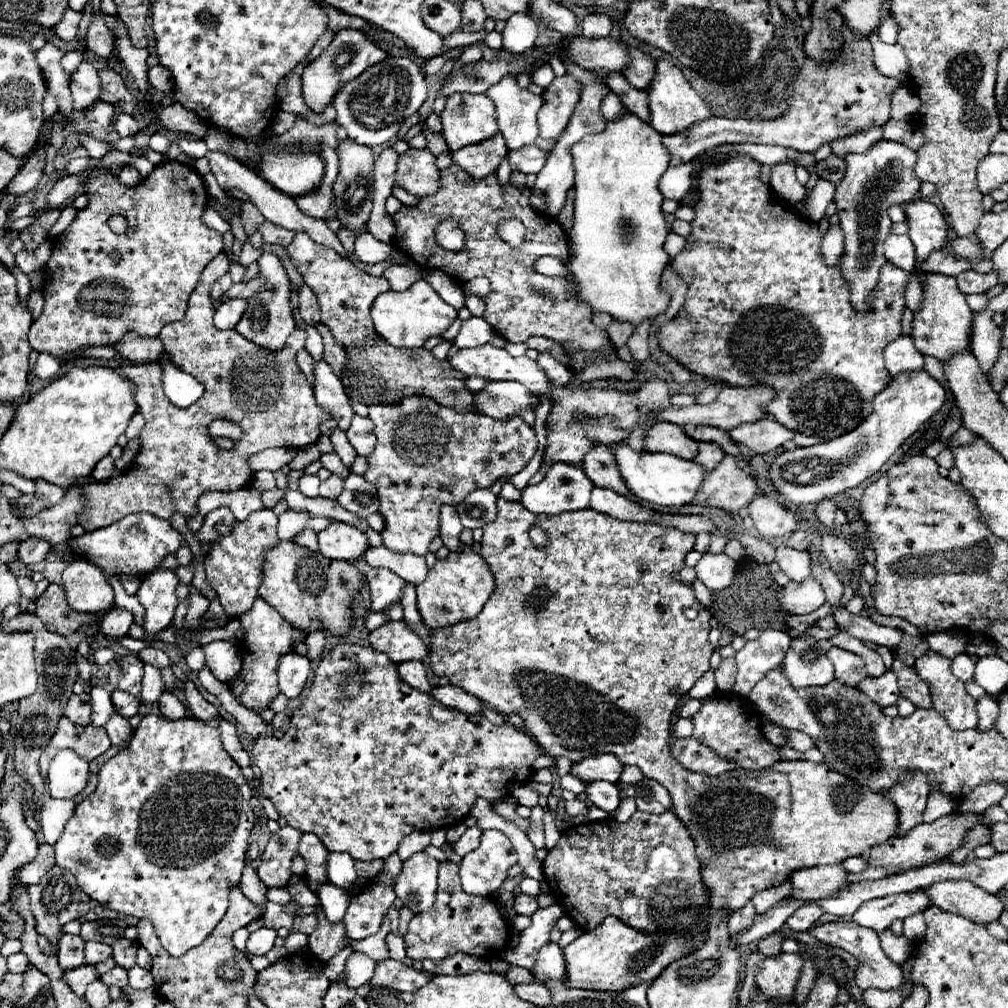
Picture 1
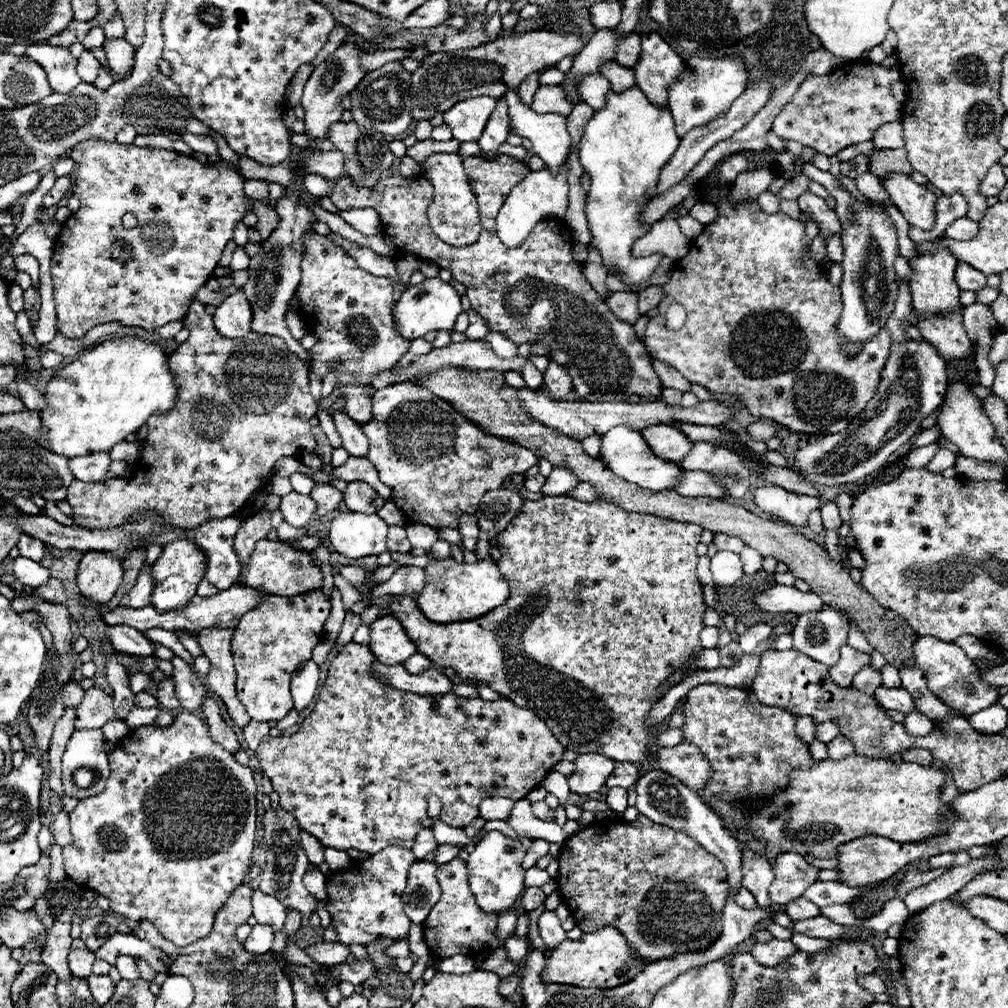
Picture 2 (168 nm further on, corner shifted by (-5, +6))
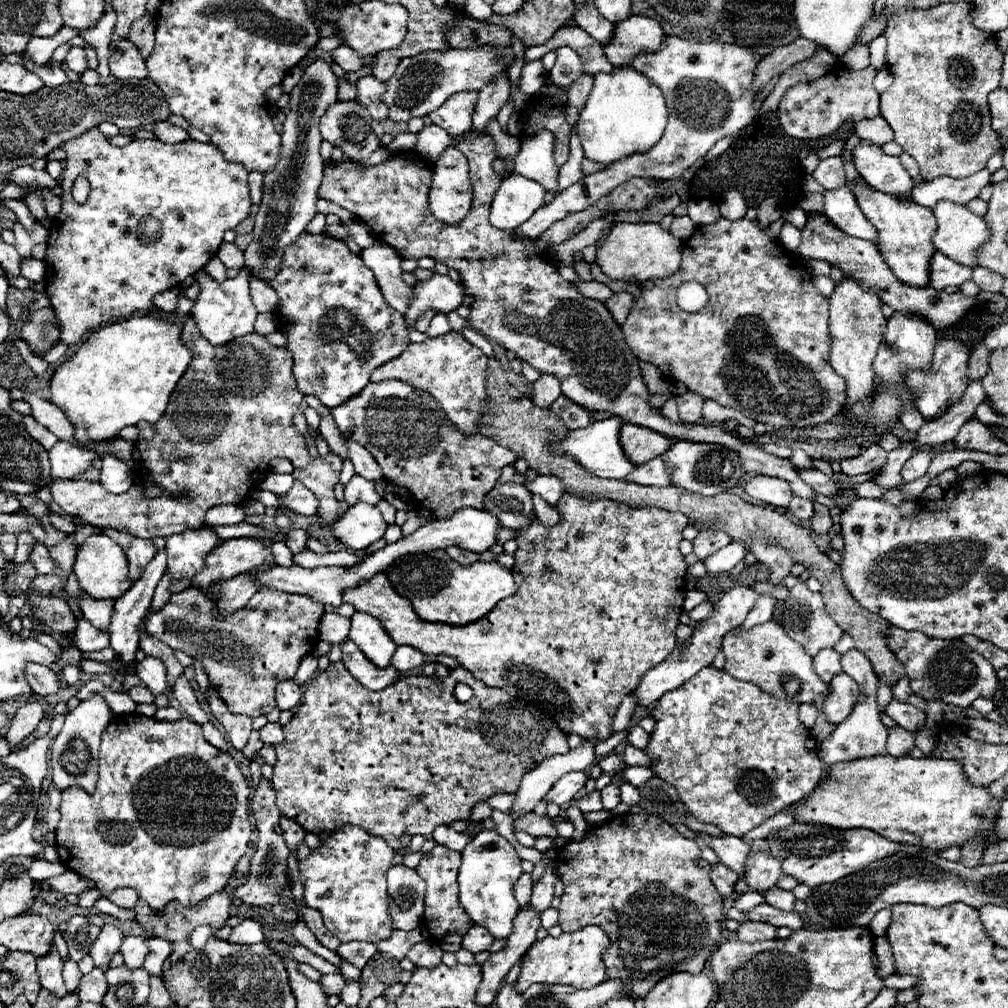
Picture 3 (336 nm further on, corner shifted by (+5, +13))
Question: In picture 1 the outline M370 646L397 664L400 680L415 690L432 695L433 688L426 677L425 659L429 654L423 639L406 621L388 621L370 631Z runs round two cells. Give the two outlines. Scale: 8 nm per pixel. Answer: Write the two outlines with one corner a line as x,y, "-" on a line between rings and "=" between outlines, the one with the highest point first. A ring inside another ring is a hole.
388,621
370,631
369,641
373,649
387,655
396,664
411,660
425,661
430,649
406,621
=
411,660
397,664
400,680
411,685
415,690
432,695
433,688
426,677
425,661

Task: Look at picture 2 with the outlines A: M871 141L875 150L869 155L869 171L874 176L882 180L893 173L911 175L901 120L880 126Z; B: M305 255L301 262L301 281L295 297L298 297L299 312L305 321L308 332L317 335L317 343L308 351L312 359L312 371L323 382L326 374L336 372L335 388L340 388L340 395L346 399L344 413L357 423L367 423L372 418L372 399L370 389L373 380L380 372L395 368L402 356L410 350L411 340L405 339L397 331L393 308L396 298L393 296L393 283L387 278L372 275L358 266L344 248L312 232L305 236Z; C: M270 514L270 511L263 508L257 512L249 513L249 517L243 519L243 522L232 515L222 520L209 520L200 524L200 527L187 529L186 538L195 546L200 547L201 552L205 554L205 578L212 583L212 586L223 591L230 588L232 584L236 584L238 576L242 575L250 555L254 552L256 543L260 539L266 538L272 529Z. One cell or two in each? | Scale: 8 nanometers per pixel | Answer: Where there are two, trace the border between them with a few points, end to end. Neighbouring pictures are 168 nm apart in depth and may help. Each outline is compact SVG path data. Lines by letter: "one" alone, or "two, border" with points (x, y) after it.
A: two, border (903, 148), (889, 148), (875, 150)
B: one
C: two, border (241, 522), (233, 538), (233, 549), (242, 570)

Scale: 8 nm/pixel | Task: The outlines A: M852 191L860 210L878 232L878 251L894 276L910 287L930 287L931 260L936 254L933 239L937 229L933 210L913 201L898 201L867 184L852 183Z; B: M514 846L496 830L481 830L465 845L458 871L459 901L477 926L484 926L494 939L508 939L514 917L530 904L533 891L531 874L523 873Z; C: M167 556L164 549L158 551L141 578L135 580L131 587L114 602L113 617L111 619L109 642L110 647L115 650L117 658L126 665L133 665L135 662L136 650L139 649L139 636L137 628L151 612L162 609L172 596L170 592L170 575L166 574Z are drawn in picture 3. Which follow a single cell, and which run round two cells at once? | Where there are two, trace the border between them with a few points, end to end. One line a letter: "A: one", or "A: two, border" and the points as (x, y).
A: one
B: two, border (522, 872), (512, 886), (512, 895), (521, 907)
C: two, border (165, 572), (159, 578), (153, 590), (150, 604), (146, 610), (147, 614)

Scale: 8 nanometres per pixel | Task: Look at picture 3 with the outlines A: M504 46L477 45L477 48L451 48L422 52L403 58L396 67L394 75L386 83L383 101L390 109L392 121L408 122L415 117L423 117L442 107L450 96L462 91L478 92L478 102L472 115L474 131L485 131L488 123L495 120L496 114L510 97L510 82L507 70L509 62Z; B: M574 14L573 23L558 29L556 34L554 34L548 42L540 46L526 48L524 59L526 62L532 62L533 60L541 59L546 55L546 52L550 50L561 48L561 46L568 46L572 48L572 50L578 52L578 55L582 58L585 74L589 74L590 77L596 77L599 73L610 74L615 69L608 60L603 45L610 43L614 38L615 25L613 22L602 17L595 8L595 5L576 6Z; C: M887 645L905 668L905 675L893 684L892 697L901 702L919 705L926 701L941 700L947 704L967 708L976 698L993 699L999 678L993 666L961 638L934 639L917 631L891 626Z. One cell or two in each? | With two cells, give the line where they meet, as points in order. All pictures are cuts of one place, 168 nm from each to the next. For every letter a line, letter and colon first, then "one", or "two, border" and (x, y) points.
A: two, border (505, 75), (503, 74), (493, 80), (478, 92)
B: two, border (573, 23), (588, 34), (603, 44)
C: two, border (905, 674), (908, 678), (909, 687), (916, 694), (927, 700)

